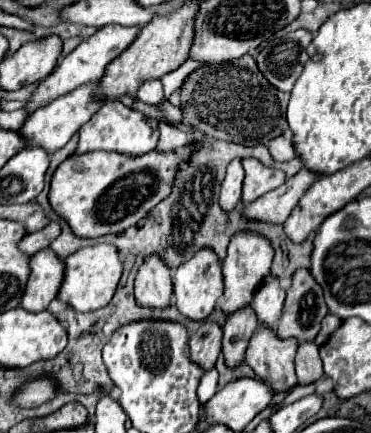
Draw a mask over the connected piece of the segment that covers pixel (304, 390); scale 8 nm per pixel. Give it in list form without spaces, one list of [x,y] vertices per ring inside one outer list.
[[[318,382],[312,383],[306,386],[297,386],[286,398],[279,403],[277,410],[281,409],[282,407],[289,405],[307,395],[315,393],[316,386]]]

